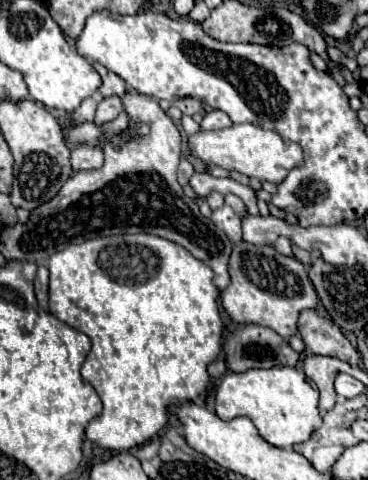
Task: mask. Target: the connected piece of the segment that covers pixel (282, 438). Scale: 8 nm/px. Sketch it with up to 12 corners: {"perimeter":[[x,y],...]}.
{"perimeter":[[292,367],[226,373],[220,419],[248,417],[288,449],[322,425],[318,391]]}

